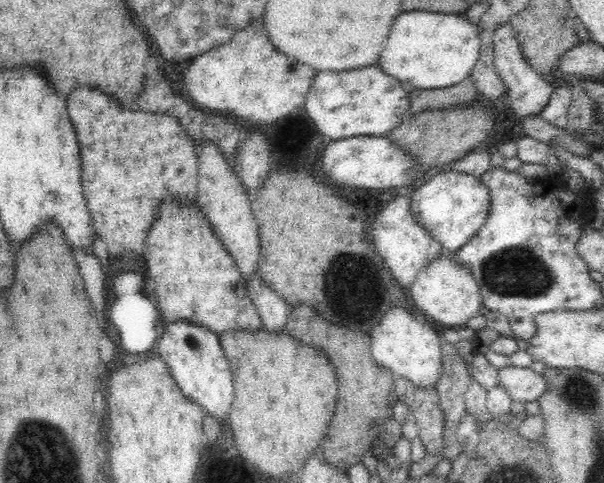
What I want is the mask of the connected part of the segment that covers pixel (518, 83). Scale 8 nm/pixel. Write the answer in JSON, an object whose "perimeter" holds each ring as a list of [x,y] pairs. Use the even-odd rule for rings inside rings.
{"perimeter":[[[507,21],[499,24],[494,29],[494,58],[495,70],[501,76],[501,80],[507,86],[507,103],[514,109],[516,115],[522,117],[530,113],[539,113],[546,103],[549,101],[550,95],[553,93],[553,83],[548,82],[548,77],[543,77],[535,73],[531,66],[522,58],[515,30]]]}

